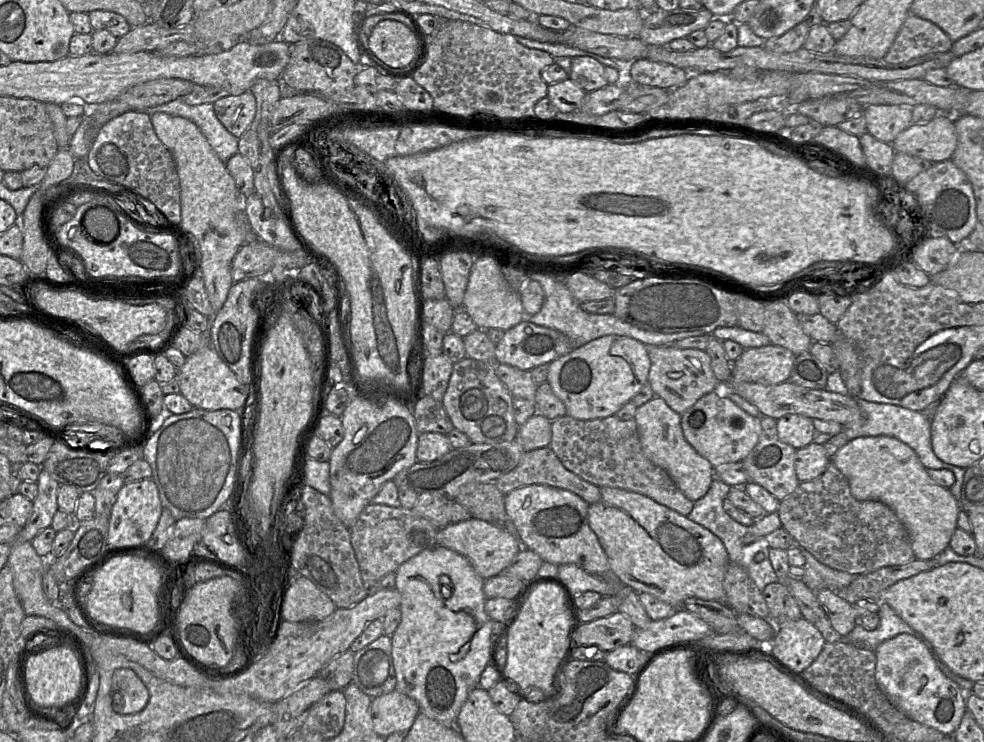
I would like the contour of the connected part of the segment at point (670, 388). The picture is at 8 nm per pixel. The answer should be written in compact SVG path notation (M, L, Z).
M646 345L650 359L648 383L654 396L662 398L667 405L683 414L703 395L722 388L711 368L711 359L705 350L676 348L672 345Z

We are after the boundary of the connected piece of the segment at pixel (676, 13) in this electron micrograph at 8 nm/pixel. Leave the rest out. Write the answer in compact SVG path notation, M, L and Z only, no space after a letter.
M680 6L672 11L658 9L645 14L639 38L647 45L667 46L671 41L685 38L697 30L704 30L714 15L707 9L698 11Z

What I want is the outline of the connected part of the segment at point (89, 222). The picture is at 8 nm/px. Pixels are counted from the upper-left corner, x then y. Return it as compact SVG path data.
M91 207L83 215L82 234L94 244L110 244L116 239L118 233L118 220L107 207Z

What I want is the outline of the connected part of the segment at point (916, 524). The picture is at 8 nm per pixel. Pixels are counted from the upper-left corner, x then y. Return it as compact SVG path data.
M885 435L859 437L840 448L832 462L847 478L856 500L880 501L893 510L908 531L915 559L935 559L949 547L957 528L960 504L949 489L937 485L929 477L911 447Z

